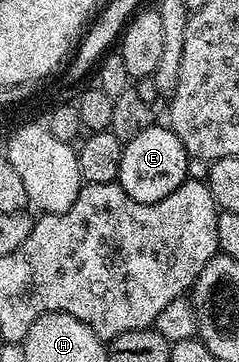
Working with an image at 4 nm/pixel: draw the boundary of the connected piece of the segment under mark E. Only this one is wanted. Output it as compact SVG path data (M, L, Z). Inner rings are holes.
M168 126L144 128L124 141L116 183L131 198L135 198L135 202L159 202L187 179L189 160L183 142L179 142Z

